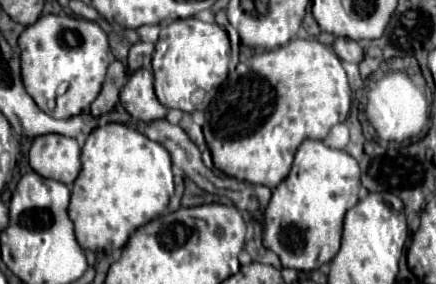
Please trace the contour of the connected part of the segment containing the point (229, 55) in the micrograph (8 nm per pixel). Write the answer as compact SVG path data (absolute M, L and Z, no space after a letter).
M194 16L177 19L167 27L163 27L152 55L154 90L161 105L165 105L167 109L179 109L186 113L204 111L219 91L221 83L226 82L230 72L234 72L234 79L237 79L235 75L238 75L236 67L239 63L240 44L237 30L229 23L226 25L219 25L215 21L205 23Z

